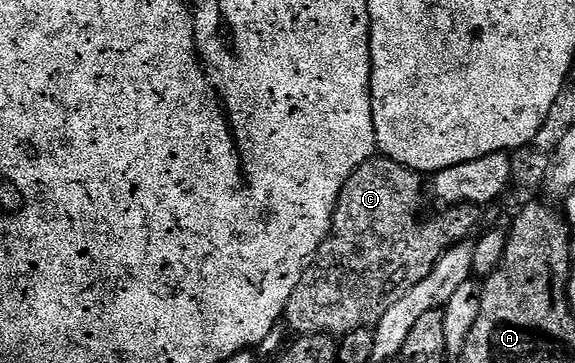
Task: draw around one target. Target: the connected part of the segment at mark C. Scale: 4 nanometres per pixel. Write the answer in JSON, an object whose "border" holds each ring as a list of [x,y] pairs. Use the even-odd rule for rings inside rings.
{"border":[[[374,155],[369,161],[359,165],[354,171],[354,175],[350,175],[350,179],[346,179],[342,191],[338,195],[338,203],[332,216],[332,232],[328,234],[328,238],[321,243],[312,260],[304,268],[302,279],[298,279],[298,287],[294,287],[294,293],[290,295],[290,299],[284,308],[283,320],[286,325],[288,321],[289,327],[294,331],[293,334],[322,333],[325,335],[343,335],[354,331],[356,328],[375,327],[382,319],[382,315],[386,315],[386,311],[390,311],[390,307],[394,307],[394,303],[398,303],[398,299],[402,299],[402,295],[406,295],[406,291],[410,291],[410,287],[420,283],[430,273],[434,263],[449,247],[459,244],[469,236],[468,232],[480,221],[481,210],[474,205],[458,205],[445,208],[440,211],[444,213],[438,214],[437,217],[427,217],[424,214],[424,189],[426,193],[425,178],[417,173],[415,169],[406,167],[402,163],[383,155]]]}

